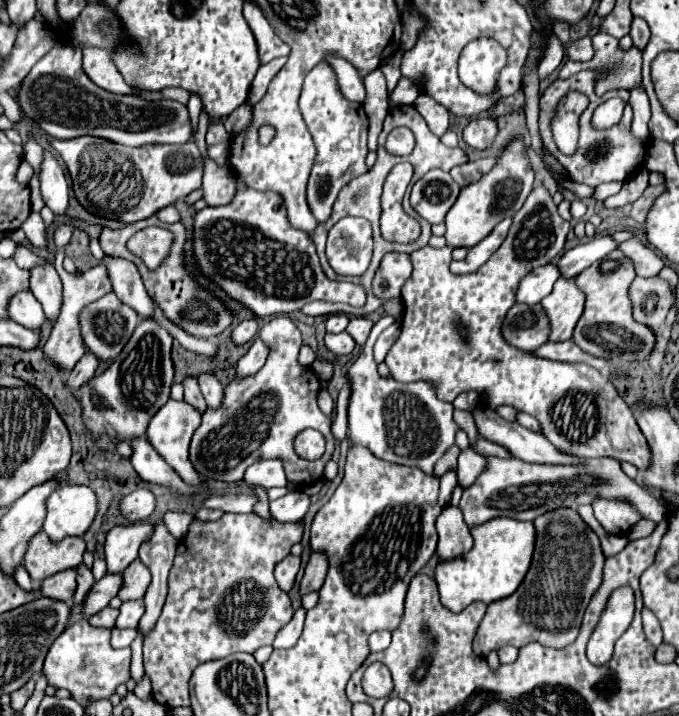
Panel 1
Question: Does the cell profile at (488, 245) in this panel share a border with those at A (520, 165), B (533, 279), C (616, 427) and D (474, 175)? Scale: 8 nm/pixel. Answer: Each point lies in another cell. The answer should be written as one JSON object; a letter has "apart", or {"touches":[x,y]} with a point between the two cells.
{"A":{"touches":[490,232]},"B":"apart","C":{"touches":[485,261]},"D":"apart"}

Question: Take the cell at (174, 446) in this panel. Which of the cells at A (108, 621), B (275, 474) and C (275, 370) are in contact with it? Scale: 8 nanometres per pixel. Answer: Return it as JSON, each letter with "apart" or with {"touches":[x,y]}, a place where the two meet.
{"A":"apart","B":"apart","C":{"touches":[188,451]}}

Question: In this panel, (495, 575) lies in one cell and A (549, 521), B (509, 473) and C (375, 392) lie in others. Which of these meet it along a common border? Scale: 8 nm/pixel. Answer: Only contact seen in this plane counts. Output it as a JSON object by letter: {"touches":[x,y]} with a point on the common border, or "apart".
{"A":{"touches":[527,571]},"B":{"touches":[503,516]},"C":"apart"}

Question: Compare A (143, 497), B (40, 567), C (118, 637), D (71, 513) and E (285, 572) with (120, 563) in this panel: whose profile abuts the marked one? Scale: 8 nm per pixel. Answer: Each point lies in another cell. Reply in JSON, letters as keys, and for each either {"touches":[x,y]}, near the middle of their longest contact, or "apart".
{"A":{"touches":[136,522]},"B":"apart","C":"apart","D":"apart","E":"apart"}

